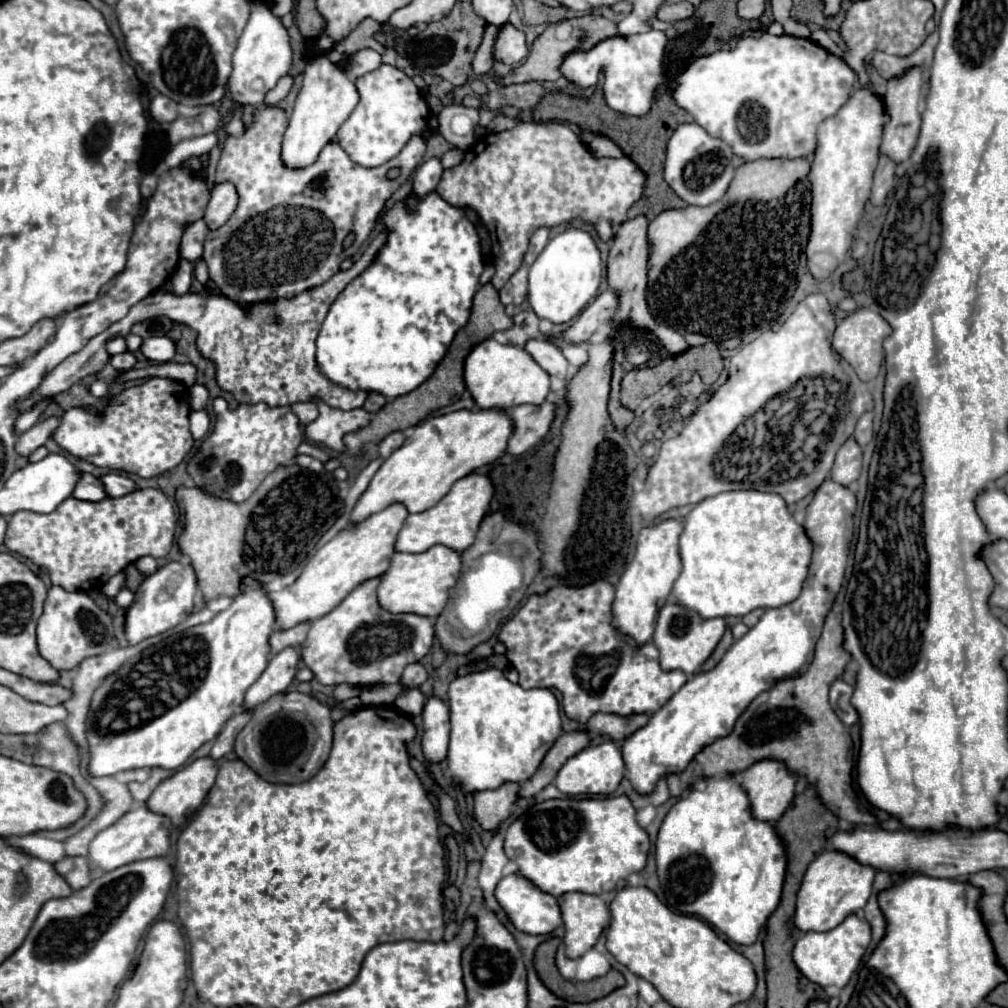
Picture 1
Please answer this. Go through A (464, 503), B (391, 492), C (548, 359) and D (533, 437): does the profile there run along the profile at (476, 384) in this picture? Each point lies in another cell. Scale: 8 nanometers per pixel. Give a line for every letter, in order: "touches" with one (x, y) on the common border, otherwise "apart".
A: apart
B: touches (493, 408)
C: touches (537, 363)
D: touches (529, 404)

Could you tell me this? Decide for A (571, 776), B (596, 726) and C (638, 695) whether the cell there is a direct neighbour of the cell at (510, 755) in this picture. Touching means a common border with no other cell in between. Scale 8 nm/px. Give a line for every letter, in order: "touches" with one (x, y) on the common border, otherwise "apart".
A: apart
B: apart
C: touches (534, 687)

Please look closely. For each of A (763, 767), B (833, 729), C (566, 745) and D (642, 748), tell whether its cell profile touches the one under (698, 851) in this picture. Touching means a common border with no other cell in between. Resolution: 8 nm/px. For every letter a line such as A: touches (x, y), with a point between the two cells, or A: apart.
A: touches (748, 805)
B: touches (720, 776)
C: apart
D: apart

